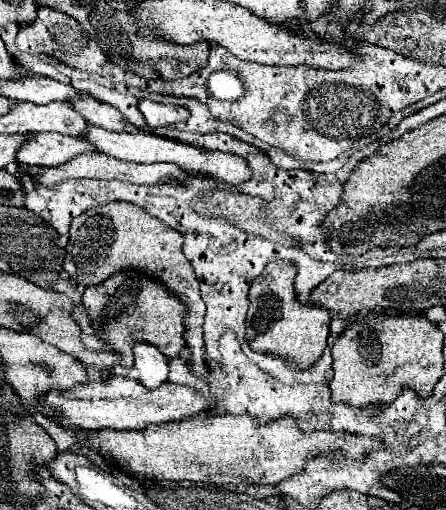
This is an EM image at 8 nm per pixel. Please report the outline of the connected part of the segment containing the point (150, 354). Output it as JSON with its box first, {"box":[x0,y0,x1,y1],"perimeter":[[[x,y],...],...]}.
{"box":[133,343,169,389],"perimeter":[[[137,343],[133,347],[135,353],[135,369],[139,371],[139,383],[147,389],[157,389],[163,381],[167,381],[169,365],[167,359],[147,343]]]}

